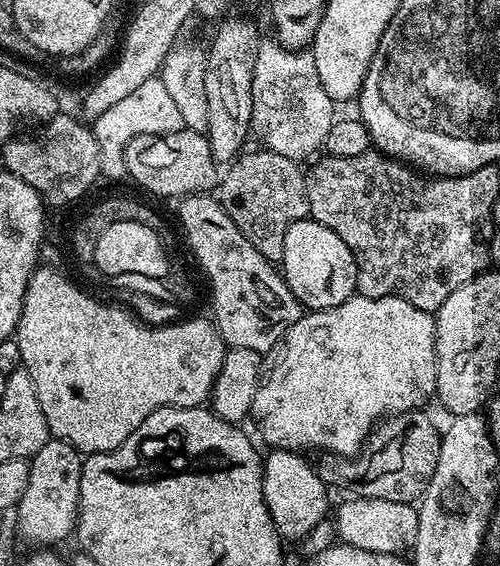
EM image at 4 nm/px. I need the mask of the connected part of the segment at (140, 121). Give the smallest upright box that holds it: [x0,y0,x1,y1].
[92,77,183,181]

